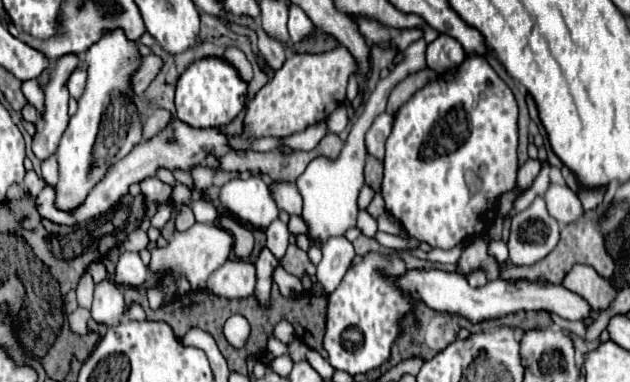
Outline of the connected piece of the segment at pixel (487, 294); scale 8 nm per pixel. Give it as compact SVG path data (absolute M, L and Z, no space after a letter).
M407 271L401 279L397 279L397 285L405 291L413 291L419 295L419 299L431 307L433 311L441 311L441 313L457 313L465 319L469 319L471 323L481 323L481 321L491 321L491 319L499 319L503 315L521 311L521 309L545 309L545 311L553 311L563 319L585 319L585 317L597 317L597 311L593 311L589 307L589 303L565 289L563 285L551 285L551 283L535 283L535 281L503 281L503 279L495 279L489 281L485 287L471 287L467 283L467 279L459 273L447 273L447 271Z

